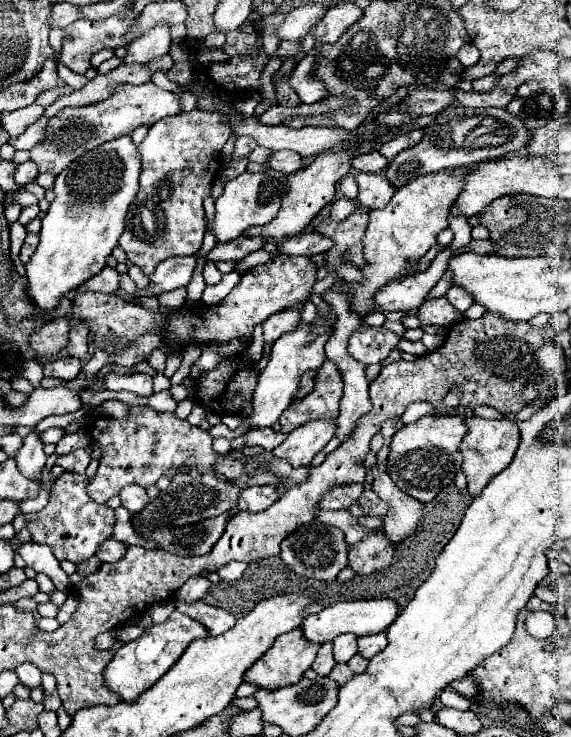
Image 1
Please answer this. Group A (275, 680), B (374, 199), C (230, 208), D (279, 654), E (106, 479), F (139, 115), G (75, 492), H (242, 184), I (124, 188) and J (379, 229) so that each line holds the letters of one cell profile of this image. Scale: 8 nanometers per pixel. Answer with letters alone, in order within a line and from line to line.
A D
B
C H
E
F
G
I
J

